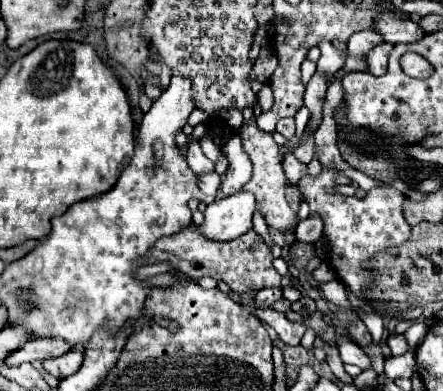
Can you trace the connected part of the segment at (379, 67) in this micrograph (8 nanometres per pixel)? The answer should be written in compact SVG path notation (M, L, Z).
M384 43L384 45L376 45L376 49L372 49L372 53L368 53L368 73L372 75L384 75L386 67L388 67L388 55L392 51L394 45Z

